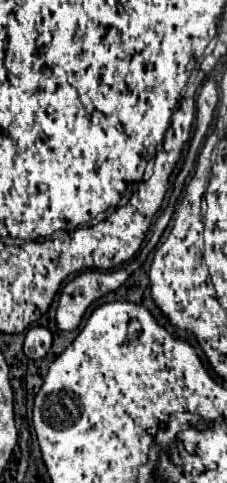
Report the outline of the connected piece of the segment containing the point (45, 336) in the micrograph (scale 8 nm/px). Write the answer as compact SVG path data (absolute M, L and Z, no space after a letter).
M32 327L26 333L26 343L24 343L24 353L30 359L42 359L52 345L52 331L48 327Z

